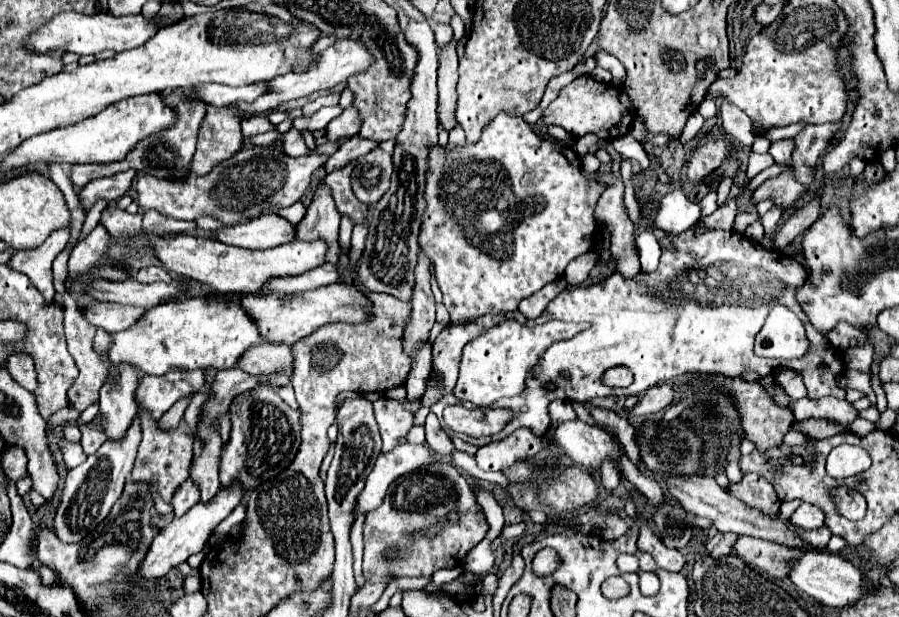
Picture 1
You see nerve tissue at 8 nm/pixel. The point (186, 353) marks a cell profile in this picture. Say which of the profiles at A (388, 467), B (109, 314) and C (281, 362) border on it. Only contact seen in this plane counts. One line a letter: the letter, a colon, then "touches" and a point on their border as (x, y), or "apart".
A: apart
B: touches (131, 326)
C: touches (248, 349)

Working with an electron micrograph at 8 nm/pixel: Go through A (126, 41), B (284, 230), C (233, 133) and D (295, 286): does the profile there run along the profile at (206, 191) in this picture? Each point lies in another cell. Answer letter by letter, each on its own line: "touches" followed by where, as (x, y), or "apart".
A: apart
B: touches (240, 223)
C: touches (215, 164)
D: apart

